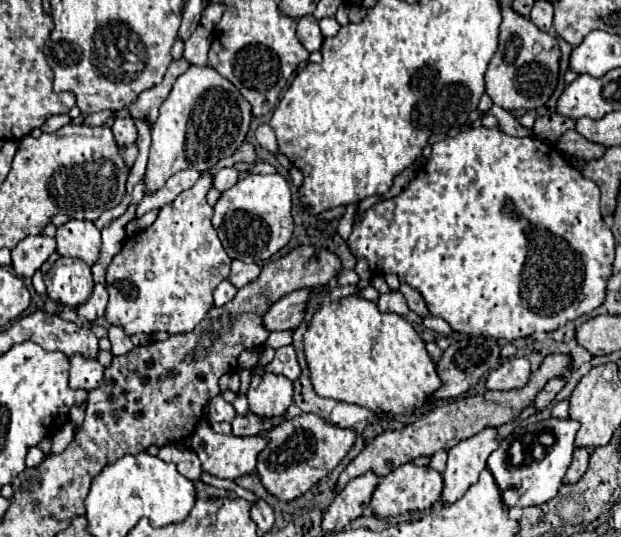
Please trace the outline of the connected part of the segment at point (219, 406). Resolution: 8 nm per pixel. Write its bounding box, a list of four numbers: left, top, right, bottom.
[205,395,237,423]

